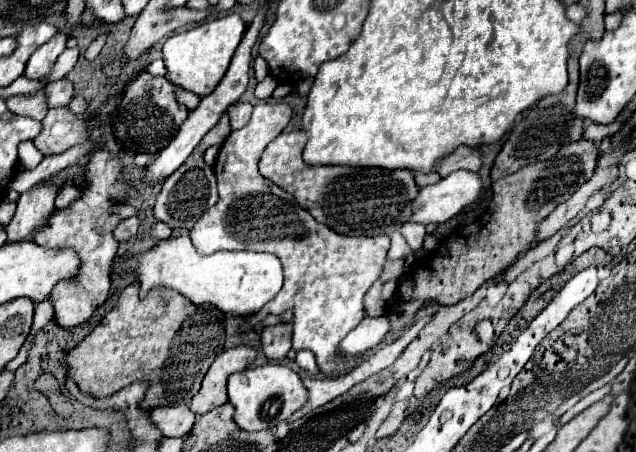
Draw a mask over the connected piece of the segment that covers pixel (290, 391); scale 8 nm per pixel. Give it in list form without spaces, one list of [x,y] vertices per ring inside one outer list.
[[[267,363],[261,367],[249,367],[245,371],[233,373],[227,383],[229,401],[235,407],[233,421],[245,431],[261,431],[275,429],[277,423],[289,419],[295,411],[299,411],[307,401],[307,389],[303,379],[281,363]]]

